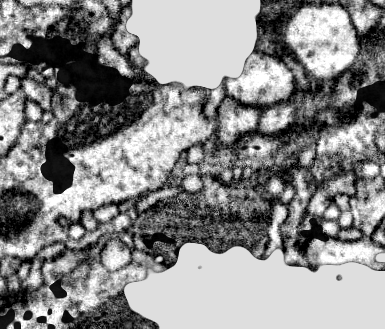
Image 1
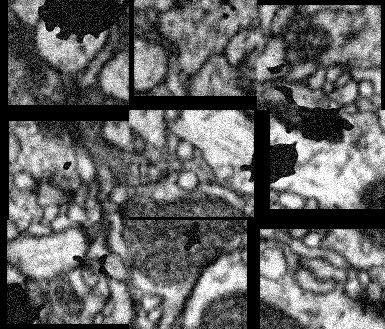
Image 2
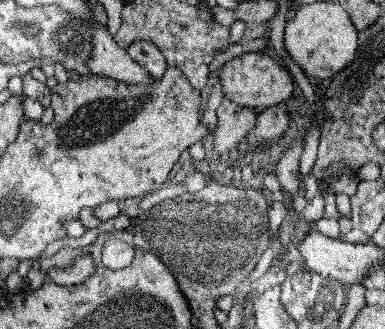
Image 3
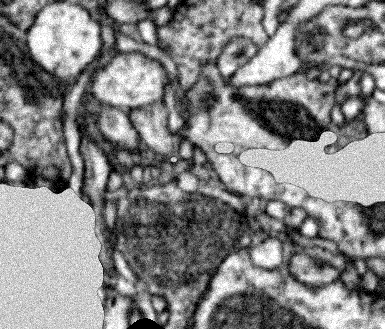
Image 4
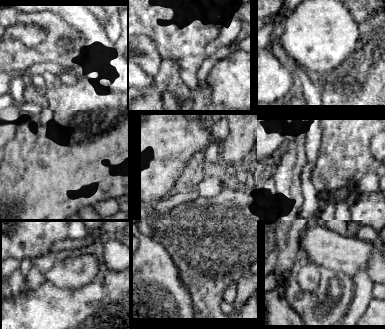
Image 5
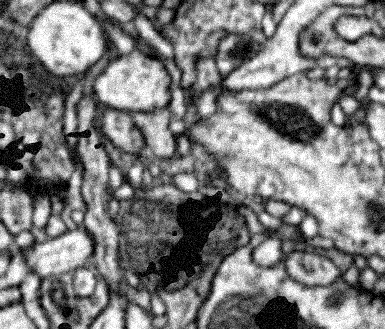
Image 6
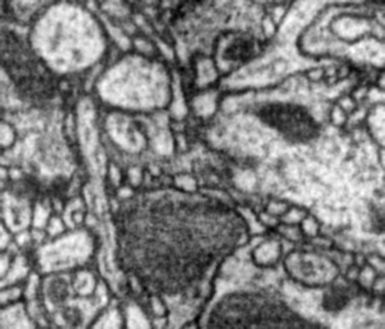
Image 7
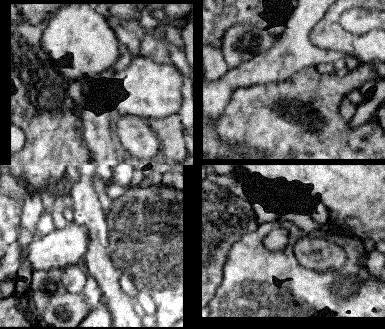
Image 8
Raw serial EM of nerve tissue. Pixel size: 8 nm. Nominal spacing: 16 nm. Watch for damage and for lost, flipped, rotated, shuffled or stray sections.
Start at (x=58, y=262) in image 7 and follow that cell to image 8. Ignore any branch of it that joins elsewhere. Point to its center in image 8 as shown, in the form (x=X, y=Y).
(x=64, y=248)

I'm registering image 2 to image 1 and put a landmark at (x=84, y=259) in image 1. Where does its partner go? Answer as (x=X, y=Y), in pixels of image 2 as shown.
(x=303, y=268)

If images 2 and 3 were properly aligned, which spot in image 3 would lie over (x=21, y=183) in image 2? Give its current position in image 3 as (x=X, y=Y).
(x=372, y=173)

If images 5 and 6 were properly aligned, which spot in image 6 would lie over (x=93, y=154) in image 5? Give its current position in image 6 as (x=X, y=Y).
(x=290, y=155)

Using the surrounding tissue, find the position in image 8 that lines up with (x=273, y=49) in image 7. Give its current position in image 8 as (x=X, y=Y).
(x=283, y=43)

